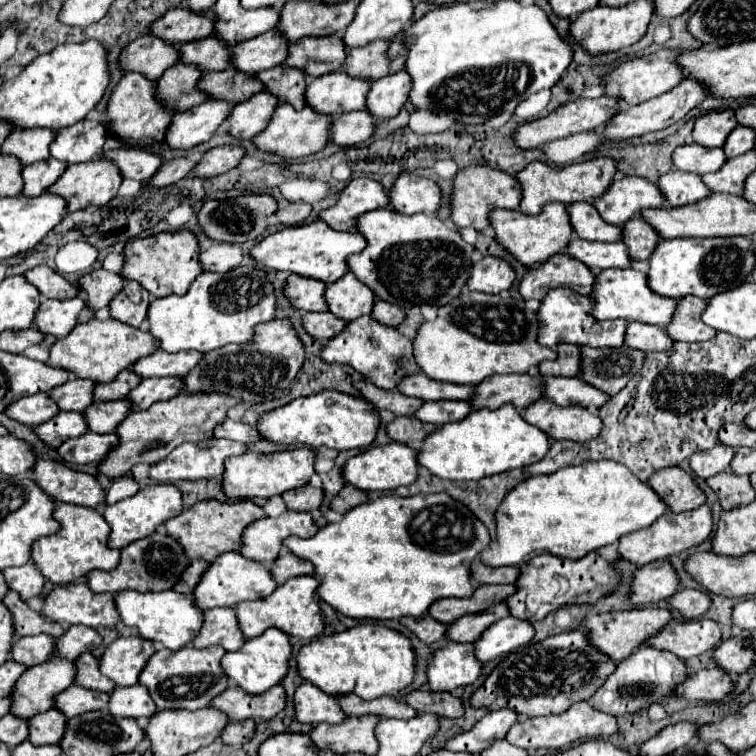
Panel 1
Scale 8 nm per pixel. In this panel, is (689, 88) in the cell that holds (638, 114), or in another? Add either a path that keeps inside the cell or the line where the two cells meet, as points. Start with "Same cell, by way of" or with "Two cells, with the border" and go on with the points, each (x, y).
Same cell, by way of (641, 113), (681, 88)

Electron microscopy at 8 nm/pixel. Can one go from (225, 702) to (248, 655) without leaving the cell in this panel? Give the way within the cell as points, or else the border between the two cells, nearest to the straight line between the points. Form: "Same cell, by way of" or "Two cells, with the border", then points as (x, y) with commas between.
Two cells, with the border (231, 683), (242, 687), (251, 695), (260, 695), (272, 689), (275, 685), (281, 684)

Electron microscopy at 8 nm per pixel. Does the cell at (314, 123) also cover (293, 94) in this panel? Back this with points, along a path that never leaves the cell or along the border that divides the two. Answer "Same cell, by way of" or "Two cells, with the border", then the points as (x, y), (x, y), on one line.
Two cells, with the border (280, 102), (288, 103), (297, 111), (300, 111), (301, 109), (303, 109), (303, 107), (306, 106)

